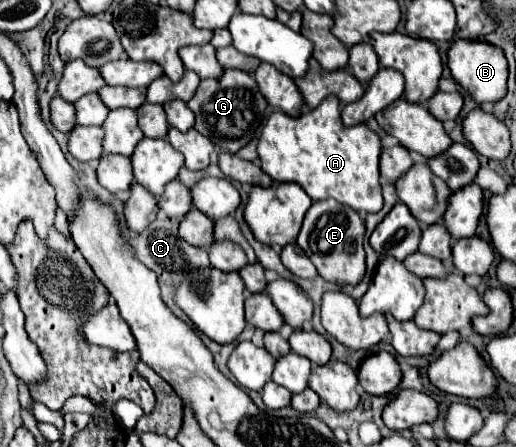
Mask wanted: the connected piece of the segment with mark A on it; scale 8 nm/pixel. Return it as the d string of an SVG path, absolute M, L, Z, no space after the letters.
M336 96L324 98L314 110L298 118L288 118L280 110L272 112L258 140L260 166L272 180L296 182L314 202L334 198L360 214L382 210L378 184L380 148L380 138L366 124L342 124Z

